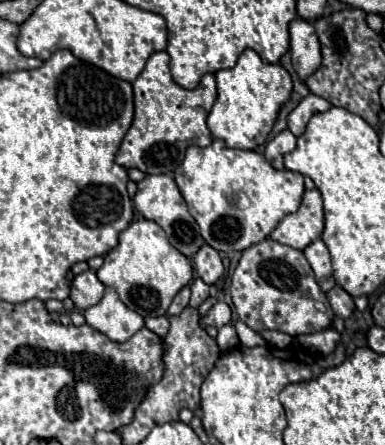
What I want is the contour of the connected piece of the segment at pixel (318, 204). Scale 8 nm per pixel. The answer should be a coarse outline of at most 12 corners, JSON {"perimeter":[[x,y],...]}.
{"perimeter":[[305,191],[269,239],[303,251],[323,233],[323,199]]}

